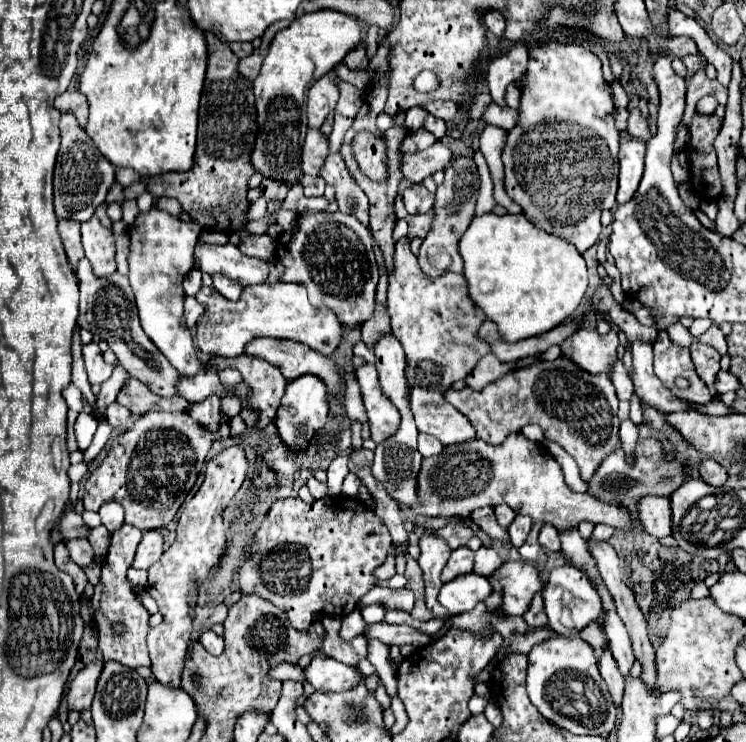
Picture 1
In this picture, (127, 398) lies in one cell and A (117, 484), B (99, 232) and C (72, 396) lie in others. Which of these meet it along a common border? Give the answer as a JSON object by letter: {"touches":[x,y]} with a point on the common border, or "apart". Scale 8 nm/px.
{"A":{"touches":[162,411]},"B":"apart","C":"apart"}

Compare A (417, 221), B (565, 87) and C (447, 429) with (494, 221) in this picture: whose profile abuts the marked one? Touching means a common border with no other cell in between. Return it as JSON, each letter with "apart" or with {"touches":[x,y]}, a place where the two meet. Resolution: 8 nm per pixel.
{"A":"apart","B":{"touches":[551,234]},"C":{"touches":[471,299]}}

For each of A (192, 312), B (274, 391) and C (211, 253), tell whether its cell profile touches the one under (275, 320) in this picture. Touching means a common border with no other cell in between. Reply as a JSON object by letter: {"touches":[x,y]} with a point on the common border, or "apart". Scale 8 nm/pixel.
{"A":{"touches":[202,307]},"B":{"touches":[228,357]},"C":{"touches":[254,284]}}

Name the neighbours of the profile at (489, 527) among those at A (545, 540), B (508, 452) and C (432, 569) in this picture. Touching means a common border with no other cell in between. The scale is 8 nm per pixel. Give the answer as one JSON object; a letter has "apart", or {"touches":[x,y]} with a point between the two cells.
{"A":"apart","B":{"touches":[481,507]},"C":"apart"}

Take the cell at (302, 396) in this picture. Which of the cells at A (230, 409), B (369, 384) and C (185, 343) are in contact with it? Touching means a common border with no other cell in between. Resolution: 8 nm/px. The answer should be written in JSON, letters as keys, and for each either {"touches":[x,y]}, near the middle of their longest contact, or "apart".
{"A":"apart","B":"apart","C":"apart"}

